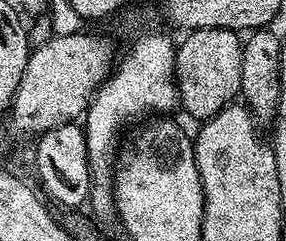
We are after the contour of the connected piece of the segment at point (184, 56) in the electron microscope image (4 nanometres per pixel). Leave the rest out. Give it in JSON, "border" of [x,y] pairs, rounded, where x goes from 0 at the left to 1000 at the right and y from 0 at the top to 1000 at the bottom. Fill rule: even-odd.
{"border":[[[671,120],[650,141],[636,174],[622,174],[612,207],[612,353],[626,369],[626,436],[668,485],[685,485],[685,506],[727,502],[745,477],[759,477],[790,436],[811,432],[843,386],[843,228],[850,224],[850,178],[839,141],[815,120]]]}

